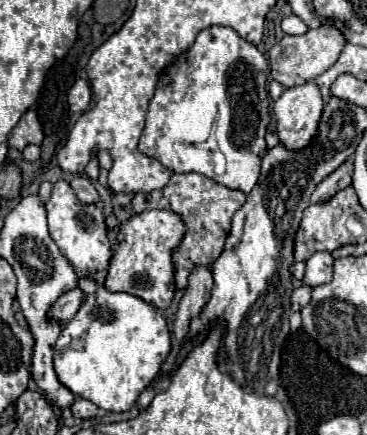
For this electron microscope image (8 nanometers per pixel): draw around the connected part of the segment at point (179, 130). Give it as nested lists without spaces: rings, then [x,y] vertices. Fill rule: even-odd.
[[[234,29],[200,31],[192,49],[160,75],[140,137],[140,151],[158,159],[170,171],[202,173],[248,195],[260,177],[260,161],[266,153],[264,137],[270,123],[266,75],[266,57]]]

